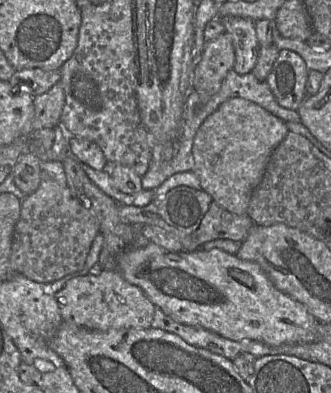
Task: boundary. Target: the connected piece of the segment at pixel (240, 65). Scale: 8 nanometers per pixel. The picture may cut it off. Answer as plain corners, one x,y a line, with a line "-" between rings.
225,16
217,17
229,34
235,51
234,71
244,75
256,66
260,45
255,22
248,18

